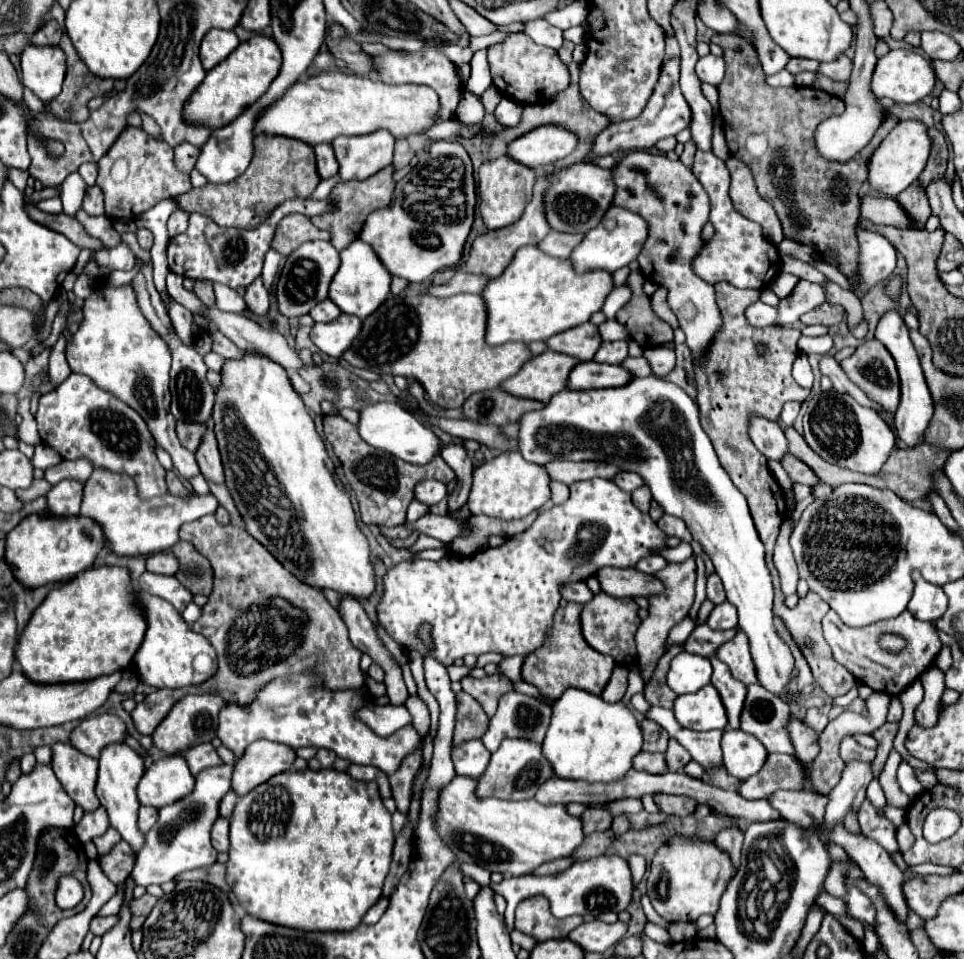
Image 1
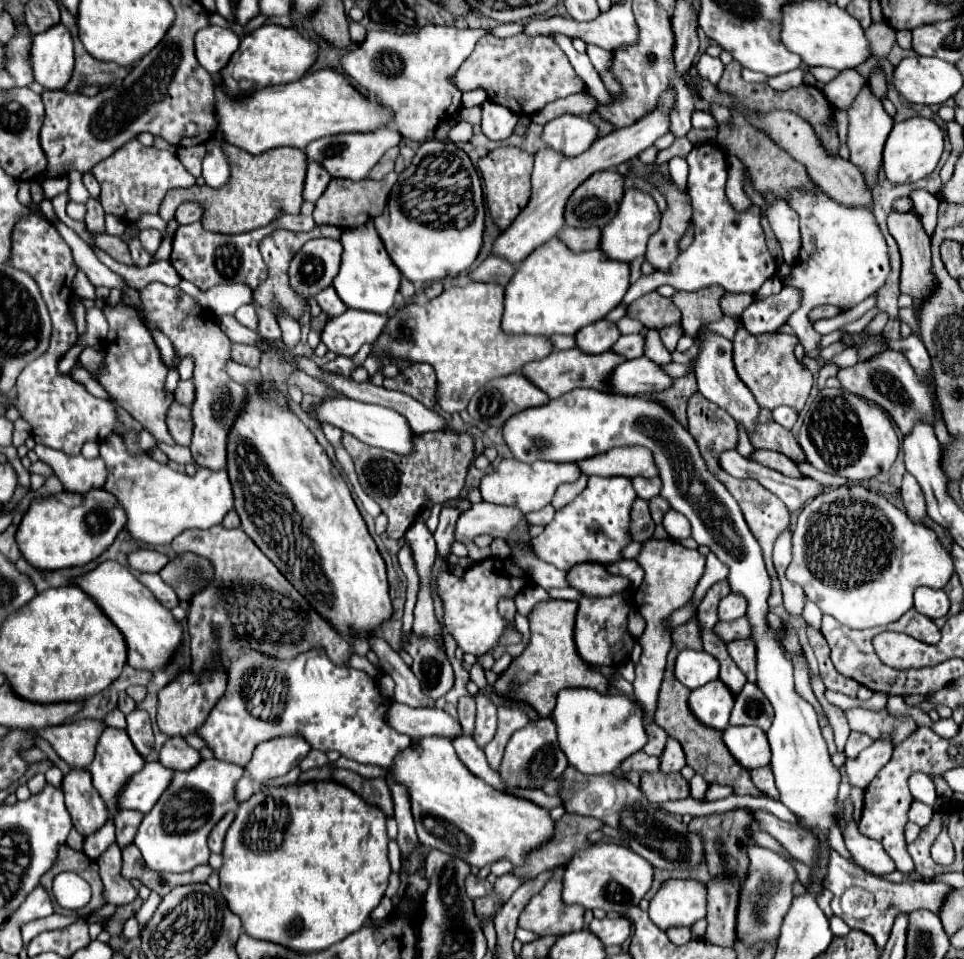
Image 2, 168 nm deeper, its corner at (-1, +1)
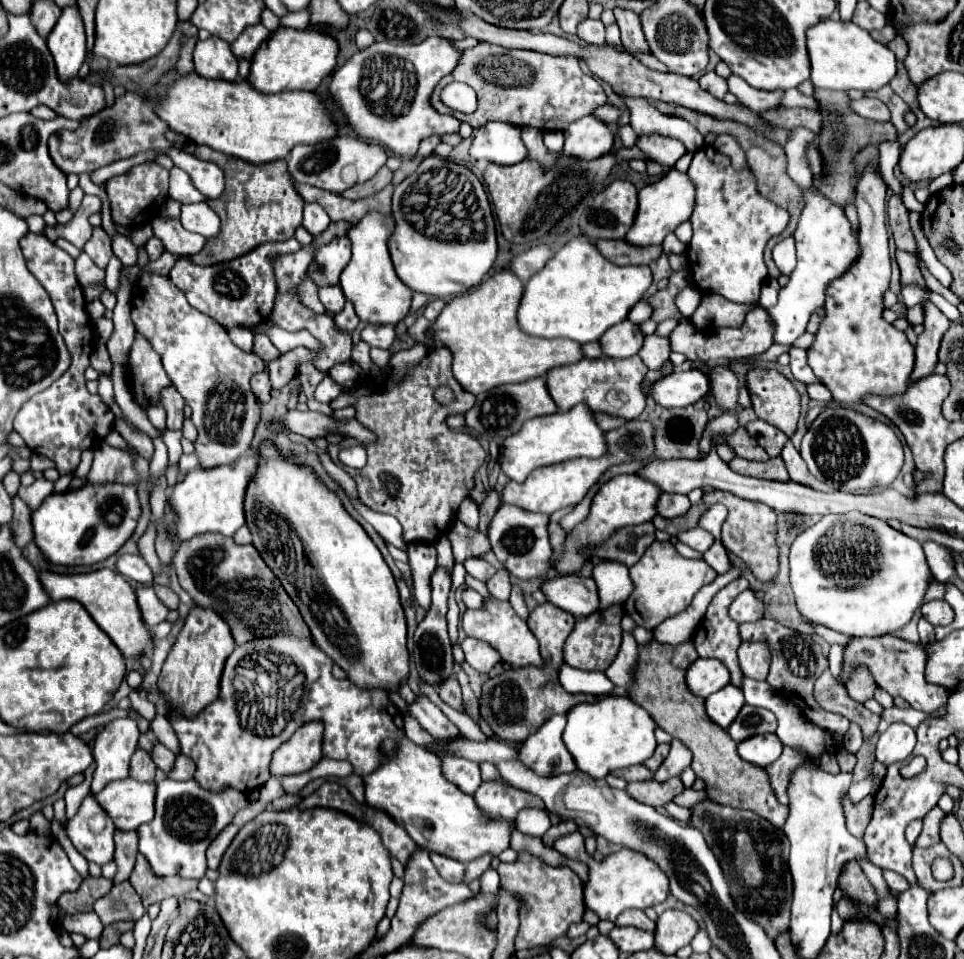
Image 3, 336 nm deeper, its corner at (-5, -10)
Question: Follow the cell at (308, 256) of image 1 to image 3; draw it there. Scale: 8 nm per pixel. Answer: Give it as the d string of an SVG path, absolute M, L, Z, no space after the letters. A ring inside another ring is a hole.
M339 236L339 238L333 238L327 246L323 246L313 264L309 266L309 274L311 274L311 280L317 284L317 286L333 286L333 284L339 284L339 276L343 272L343 268L347 266L351 258L351 242L347 236Z

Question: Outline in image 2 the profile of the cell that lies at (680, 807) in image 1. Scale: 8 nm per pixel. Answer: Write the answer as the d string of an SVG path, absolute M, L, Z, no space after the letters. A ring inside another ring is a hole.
M655 771L641 775L641 791L649 801L679 801L689 797L689 783L681 773Z

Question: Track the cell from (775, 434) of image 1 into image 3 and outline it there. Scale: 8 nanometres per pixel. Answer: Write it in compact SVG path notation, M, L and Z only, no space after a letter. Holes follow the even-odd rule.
M717 366L713 372L709 372L711 378L711 394L717 400L719 408L731 410L737 406L737 390L739 380L727 366Z

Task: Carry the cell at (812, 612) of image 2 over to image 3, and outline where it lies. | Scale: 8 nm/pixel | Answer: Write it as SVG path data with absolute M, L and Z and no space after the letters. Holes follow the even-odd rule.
M833 644L827 656L829 669L838 683L841 682L841 667L843 659L843 647L838 644Z

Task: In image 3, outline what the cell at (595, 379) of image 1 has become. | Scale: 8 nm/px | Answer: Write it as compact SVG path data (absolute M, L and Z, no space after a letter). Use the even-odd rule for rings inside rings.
M699 368L681 374L669 374L651 384L649 390L649 396L665 408L689 406L705 398L707 394L709 394L709 374Z

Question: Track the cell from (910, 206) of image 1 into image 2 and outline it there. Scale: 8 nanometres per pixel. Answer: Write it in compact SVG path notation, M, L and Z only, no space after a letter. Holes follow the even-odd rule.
M891 211L887 225L889 225L889 233L895 237L899 251L901 251L901 263L903 263L903 267L901 267L901 293L911 295L917 305L931 293L931 289L935 289L935 277L931 273L929 235L925 233L921 219L913 211L907 211L907 213Z

